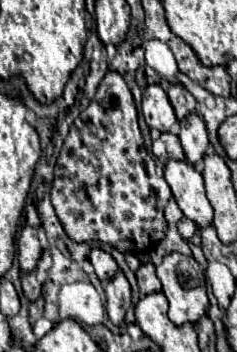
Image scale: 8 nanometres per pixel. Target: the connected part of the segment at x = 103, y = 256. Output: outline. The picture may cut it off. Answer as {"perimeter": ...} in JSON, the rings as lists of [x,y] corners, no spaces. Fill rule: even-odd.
{"perimeter":[[[99,246],[91,250],[89,260],[91,260],[91,264],[93,264],[93,268],[95,268],[95,274],[99,276],[101,282],[109,280],[109,278],[115,274],[115,270],[117,270],[115,258],[113,258],[109,252],[105,252],[103,248],[99,248]]]}

